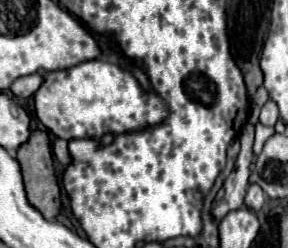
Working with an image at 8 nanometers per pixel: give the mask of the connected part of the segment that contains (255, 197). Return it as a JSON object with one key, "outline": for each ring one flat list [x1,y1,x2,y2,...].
{"outline":[[250,184,248,190,246,190,246,196,244,196,244,206,252,212,258,212,264,204,264,192,260,190,260,186,256,184]]}

